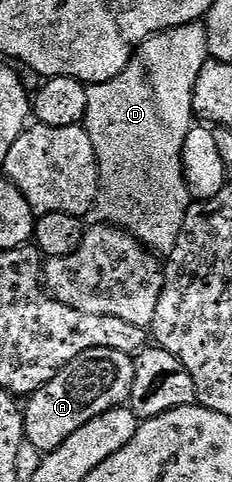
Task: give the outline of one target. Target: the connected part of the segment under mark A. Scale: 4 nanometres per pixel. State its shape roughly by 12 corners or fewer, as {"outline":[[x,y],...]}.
{"outline":[[111,351],[59,373],[23,406],[42,455],[132,400],[136,363]]}

